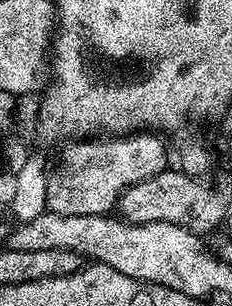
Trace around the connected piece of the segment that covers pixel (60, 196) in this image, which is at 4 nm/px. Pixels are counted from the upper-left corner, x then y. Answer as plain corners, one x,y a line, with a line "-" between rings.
134,133
124,137
85,137
80,141
69,141
65,148
61,151
61,160
57,163
57,168
48,172
45,180
45,206
55,213
63,213
67,217
87,217
88,215
107,215
110,214
117,206
117,199
131,185
139,185
139,181
147,181
151,177
155,177
163,170
170,166
169,151
165,148
165,143
160,134
157,133

